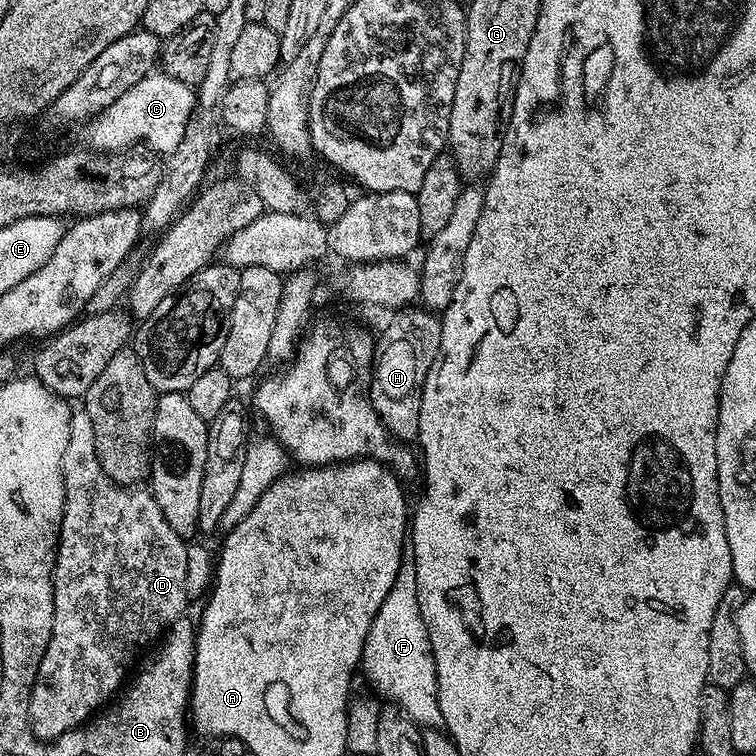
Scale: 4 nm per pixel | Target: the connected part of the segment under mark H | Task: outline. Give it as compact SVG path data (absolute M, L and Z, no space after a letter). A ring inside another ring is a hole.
M409 306L391 313L392 321L384 328L384 333L378 336L374 344L372 357L372 388L369 390L372 399L372 409L378 414L382 426L397 440L412 442L420 435L418 422L420 421L420 407L422 406L422 390L426 378L436 361L436 355L440 353L440 339L442 338L442 326L440 316L428 311L423 306Z

